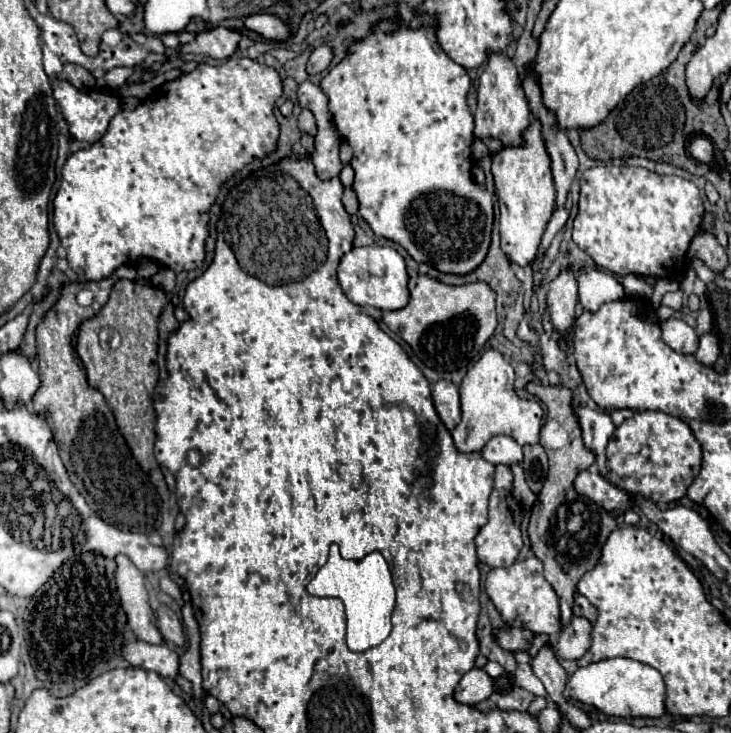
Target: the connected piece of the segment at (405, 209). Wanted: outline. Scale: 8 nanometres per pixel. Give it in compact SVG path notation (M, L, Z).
M380 21L378 29L366 37L364 41L358 41L352 49L350 55L338 63L322 81L320 81L320 89L326 93L328 97L328 111L332 115L332 123L338 129L338 133L342 135L342 139L352 147L352 169L356 173L354 177L354 185L352 189L356 191L358 197L358 213L360 217L370 225L370 229L380 235L386 237L398 245L402 245L408 255L418 261L418 263L430 263L434 265L438 271L442 273L452 273L452 275L468 275L472 273L484 259L490 247L490 235L492 235L492 223L494 223L494 213L492 213L492 195L486 193L486 185L476 183L472 177L472 129L474 129L474 119L472 113L468 109L466 103L466 95L470 89L470 77L466 73L466 69L458 63L454 63L438 45L436 39L436 31L434 27L422 27L418 31L410 31L410 29L396 29L390 21Z

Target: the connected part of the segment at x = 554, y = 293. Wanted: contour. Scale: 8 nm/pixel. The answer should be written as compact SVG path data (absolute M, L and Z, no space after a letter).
M566 269L556 279L552 279L548 291L548 311L552 315L554 327L562 337L568 335L574 323L574 307L578 303L578 281L576 275Z

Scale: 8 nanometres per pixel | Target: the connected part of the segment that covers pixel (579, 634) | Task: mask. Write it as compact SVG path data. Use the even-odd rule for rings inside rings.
M574 617L558 637L558 655L562 659L580 659L590 647L592 623L584 617Z

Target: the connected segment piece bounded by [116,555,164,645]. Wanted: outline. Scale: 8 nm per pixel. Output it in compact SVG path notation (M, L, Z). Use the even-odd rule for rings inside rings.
M116 555L116 583L122 607L128 615L128 625L140 641L162 645L164 637L158 631L156 617L148 605L148 593L144 587L142 573L126 555Z

